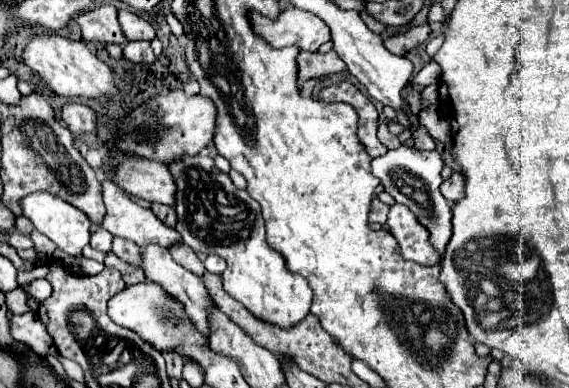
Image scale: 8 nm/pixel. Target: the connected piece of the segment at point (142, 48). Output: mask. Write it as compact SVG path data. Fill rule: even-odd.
M128 41L124 47L124 57L132 63L152 63L156 59L148 41Z

